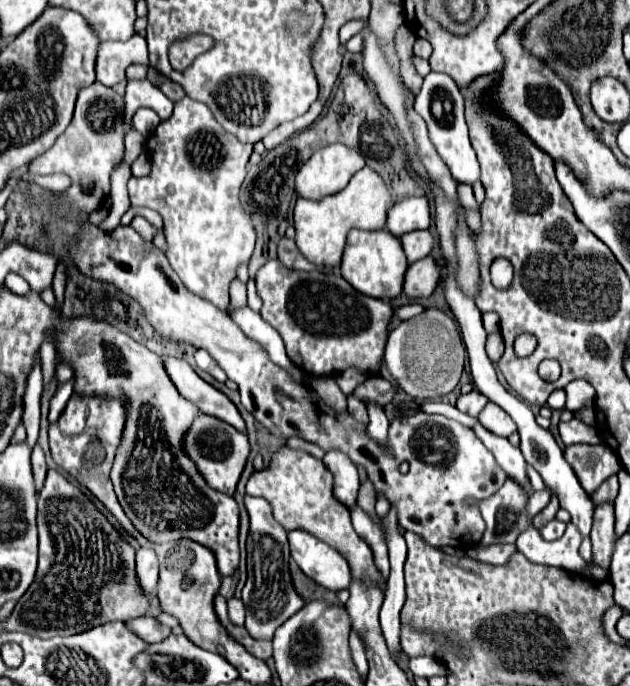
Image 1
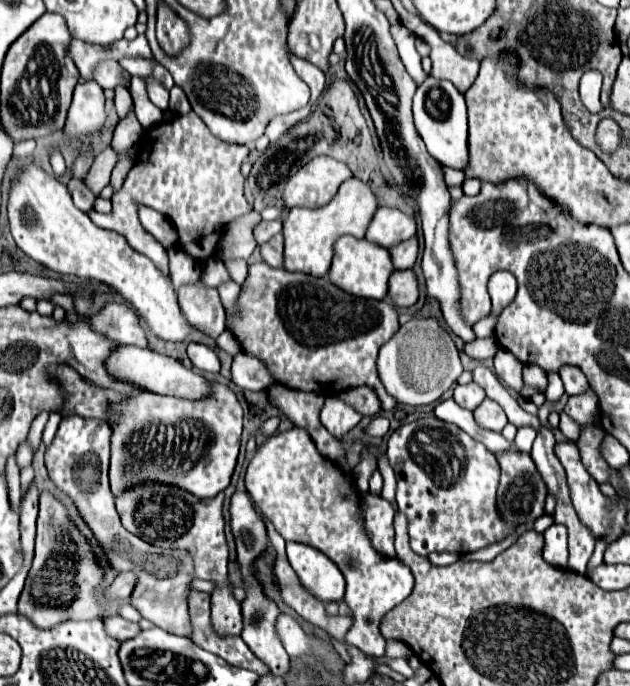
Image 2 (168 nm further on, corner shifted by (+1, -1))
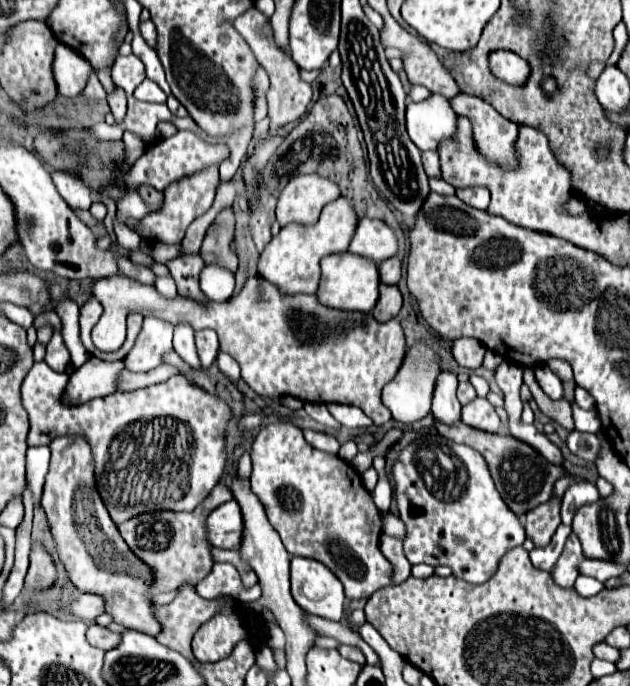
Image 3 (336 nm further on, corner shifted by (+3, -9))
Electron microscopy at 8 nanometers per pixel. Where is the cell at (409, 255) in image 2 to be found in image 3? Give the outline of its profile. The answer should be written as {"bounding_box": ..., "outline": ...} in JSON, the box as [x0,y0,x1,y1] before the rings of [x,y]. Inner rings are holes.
{"bounding_box":[378,256,402,284],"outline":[[[392,256],[392,258],[384,260],[382,268],[378,266],[378,270],[380,270],[380,278],[384,284],[398,284],[400,276],[402,276],[402,260]]]}

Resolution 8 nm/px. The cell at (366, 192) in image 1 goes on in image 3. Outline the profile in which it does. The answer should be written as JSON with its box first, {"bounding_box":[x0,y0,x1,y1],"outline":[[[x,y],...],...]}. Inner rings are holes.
{"bounding_box":[258,196,358,294],"outline":[[[340,196],[338,200],[330,202],[316,224],[304,226],[304,224],[288,224],[280,230],[278,236],[272,238],[272,242],[264,248],[258,262],[258,274],[264,280],[270,280],[276,284],[284,294],[316,294],[318,282],[320,282],[320,260],[328,254],[346,252],[350,246],[350,240],[354,236],[354,230],[358,226],[358,214],[354,206],[350,206],[350,200]]]}

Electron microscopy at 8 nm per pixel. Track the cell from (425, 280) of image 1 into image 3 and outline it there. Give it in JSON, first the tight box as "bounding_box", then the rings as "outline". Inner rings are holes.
{"bounding_box":[374,284,402,322],"outline":[[[380,284],[380,298],[374,308],[374,318],[378,322],[388,322],[400,312],[400,308],[402,308],[402,294],[398,286]]]}

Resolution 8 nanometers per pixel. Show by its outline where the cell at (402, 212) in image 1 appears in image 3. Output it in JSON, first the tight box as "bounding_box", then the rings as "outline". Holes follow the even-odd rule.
{"bounding_box":[348,218,398,262],"outline":[[[362,218],[358,222],[356,234],[348,248],[352,254],[360,254],[364,258],[370,258],[374,262],[382,262],[386,258],[396,256],[398,252],[398,238],[390,226],[382,220]]]}

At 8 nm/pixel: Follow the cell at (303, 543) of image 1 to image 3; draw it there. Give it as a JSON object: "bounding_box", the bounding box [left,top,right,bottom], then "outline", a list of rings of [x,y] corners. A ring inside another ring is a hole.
{"bounding_box":[290,556,344,622],"outline":[[[294,556],[290,574],[292,596],[304,612],[334,622],[344,616],[344,588],[322,562]]]}

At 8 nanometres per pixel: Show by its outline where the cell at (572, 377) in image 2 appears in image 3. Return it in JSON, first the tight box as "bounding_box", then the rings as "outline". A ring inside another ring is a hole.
{"bounding_box":[548,360,574,382],"outline":[[[550,360],[550,362],[548,362],[548,368],[550,368],[562,382],[570,382],[570,380],[574,378],[570,364],[564,362],[564,360]]]}

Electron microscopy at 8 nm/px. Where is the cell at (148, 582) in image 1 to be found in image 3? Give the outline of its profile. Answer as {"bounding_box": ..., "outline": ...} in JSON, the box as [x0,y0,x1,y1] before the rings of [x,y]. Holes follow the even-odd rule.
{"bounding_box":[68,594,106,620],"outline":[[[82,594],[76,602],[72,602],[68,606],[68,610],[72,614],[76,614],[78,618],[94,620],[96,616],[106,612],[106,602],[102,602],[102,598],[98,598],[98,594]]]}

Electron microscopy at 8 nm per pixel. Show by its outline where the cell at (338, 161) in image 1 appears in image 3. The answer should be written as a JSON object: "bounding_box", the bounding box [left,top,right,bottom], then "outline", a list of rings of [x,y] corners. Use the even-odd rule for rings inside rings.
{"bounding_box":[276,174,340,226],"outline":[[[304,174],[292,178],[278,198],[276,218],[280,226],[290,222],[314,224],[322,208],[340,196],[338,184],[320,174]]]}

